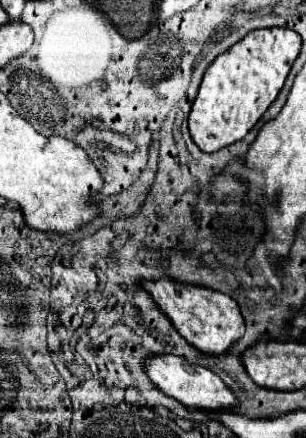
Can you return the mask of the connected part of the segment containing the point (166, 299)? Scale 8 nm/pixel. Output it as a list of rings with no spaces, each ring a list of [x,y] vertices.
[[[161,278],[157,282],[147,282],[145,288],[155,298],[161,312],[169,316],[179,334],[187,342],[191,342],[191,346],[203,350],[203,354],[225,354],[227,350],[231,350],[237,338],[245,334],[245,322],[239,312],[239,306],[227,294],[209,288],[179,284],[167,278]]]

